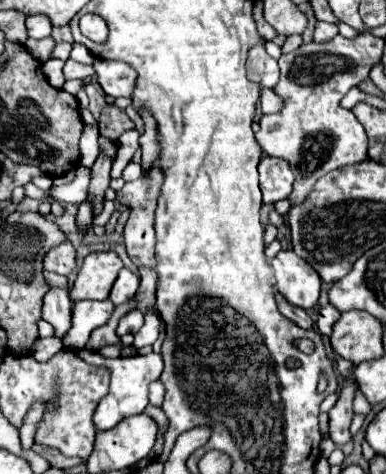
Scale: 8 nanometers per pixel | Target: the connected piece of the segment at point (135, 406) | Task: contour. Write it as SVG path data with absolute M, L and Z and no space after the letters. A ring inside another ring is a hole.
M78 350L78 356L86 360L92 366L104 366L110 370L110 390L108 394L100 400L96 412L94 412L94 424L96 430L108 430L114 428L122 418L142 414L144 408L148 406L148 394L150 394L150 384L160 378L162 372L162 358L156 352L150 352L146 356L120 356L120 358L102 358L98 352L92 350Z

